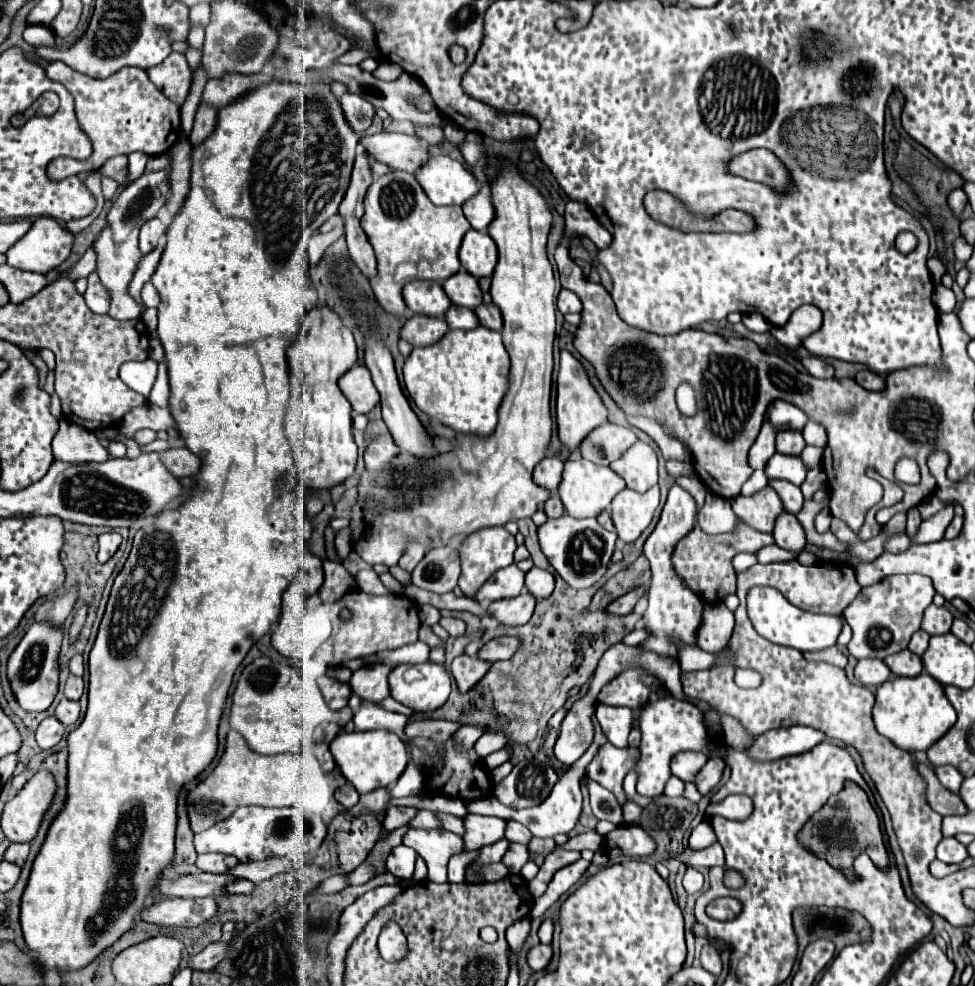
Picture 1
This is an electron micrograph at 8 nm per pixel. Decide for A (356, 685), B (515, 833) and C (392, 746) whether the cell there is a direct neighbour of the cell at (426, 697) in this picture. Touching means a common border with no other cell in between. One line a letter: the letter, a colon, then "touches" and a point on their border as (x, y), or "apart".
A: touches (388, 682)
B: apart
C: apart

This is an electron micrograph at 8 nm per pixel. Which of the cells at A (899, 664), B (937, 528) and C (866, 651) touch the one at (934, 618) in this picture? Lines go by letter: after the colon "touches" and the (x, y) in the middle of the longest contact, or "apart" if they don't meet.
A: apart
B: apart
C: touches (923, 615)

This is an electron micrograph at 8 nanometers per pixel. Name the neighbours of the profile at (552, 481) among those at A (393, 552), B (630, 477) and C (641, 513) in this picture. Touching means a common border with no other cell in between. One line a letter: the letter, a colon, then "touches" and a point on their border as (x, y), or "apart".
A: touches (533, 478)
B: apart
C: apart

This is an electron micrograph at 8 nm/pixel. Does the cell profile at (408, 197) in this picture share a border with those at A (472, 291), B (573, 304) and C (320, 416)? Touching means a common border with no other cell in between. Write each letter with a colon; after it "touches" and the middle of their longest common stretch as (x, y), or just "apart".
A: touches (451, 275)
B: apart
C: apart

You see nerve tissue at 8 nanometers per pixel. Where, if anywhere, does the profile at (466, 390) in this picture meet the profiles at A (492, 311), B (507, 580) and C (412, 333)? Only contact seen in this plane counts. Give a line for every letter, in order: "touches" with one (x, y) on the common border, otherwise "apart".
A: touches (490, 329)
B: apart
C: touches (432, 343)

